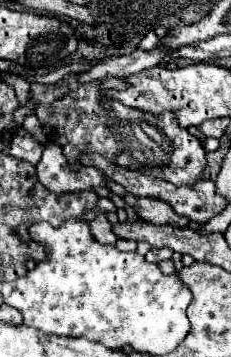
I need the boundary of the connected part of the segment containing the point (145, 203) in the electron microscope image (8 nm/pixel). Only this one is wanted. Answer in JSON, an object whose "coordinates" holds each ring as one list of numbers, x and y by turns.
{"coordinates":[[137,198,137,212,145,222,153,224,175,224,181,228,189,224,189,218,175,214,167,202,161,202,157,198]]}

